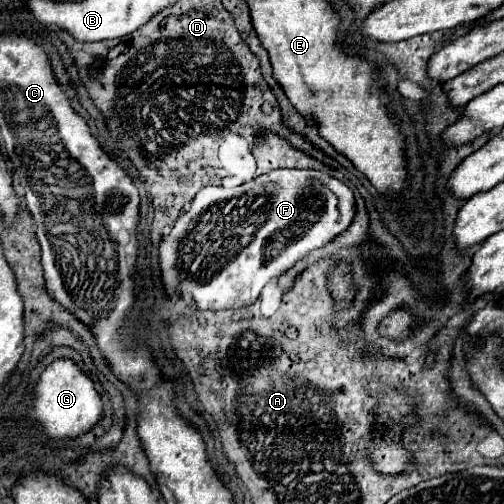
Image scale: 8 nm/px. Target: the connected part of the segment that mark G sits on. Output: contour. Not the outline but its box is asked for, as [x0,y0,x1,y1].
[26,359,102,439]

